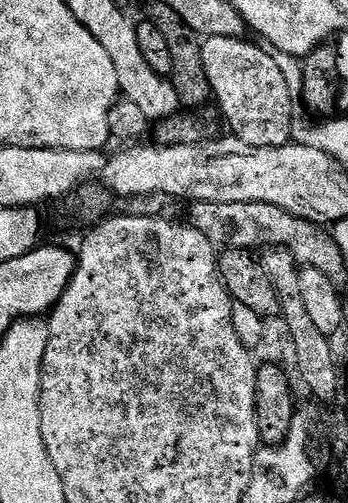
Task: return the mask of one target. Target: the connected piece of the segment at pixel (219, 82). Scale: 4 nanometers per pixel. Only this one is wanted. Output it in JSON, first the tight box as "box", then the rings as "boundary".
{"box":[201,37,295,148],"boundary":[[[207,37],[201,42],[203,67],[206,68],[211,97],[217,100],[217,105],[229,124],[228,132],[251,147],[279,148],[280,145],[289,144],[295,133],[293,97],[289,94],[289,81],[285,78],[280,63],[276,61],[278,58],[268,48],[262,48],[252,45],[249,39]]]}

